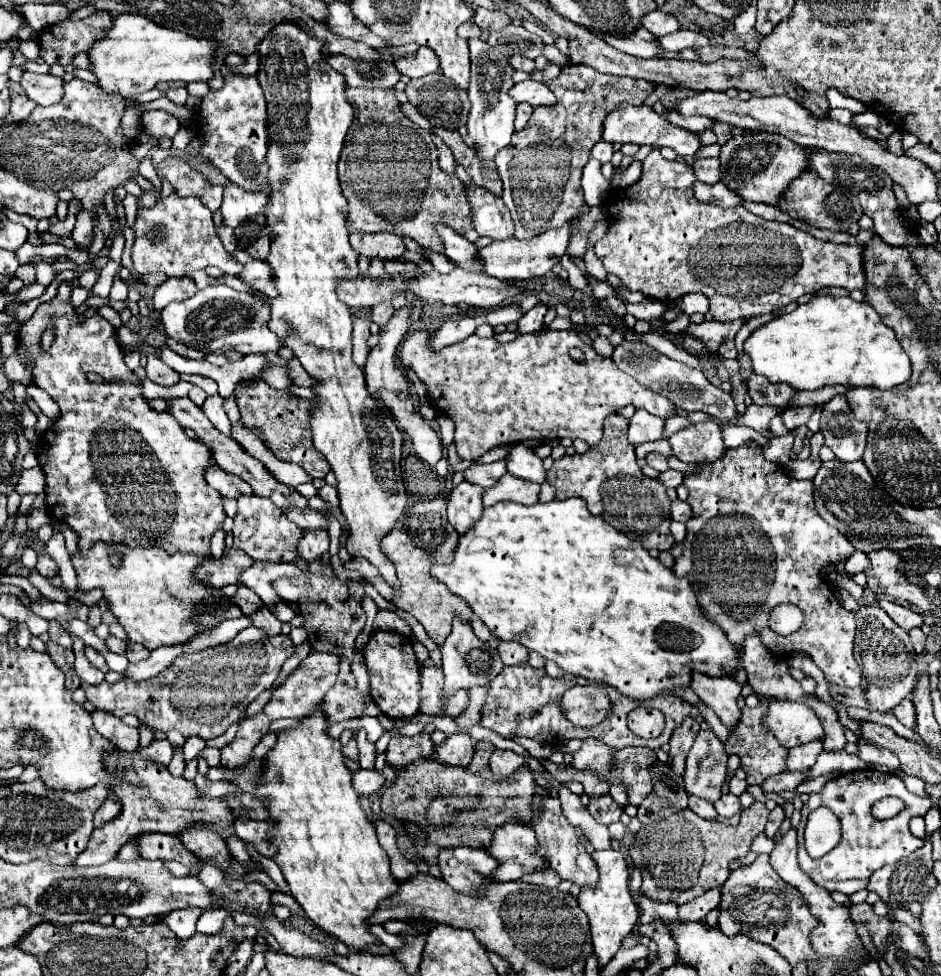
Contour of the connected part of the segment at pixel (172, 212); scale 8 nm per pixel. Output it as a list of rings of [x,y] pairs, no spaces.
[[[169,197],[157,201],[153,209],[141,211],[143,233],[137,233],[133,243],[133,265],[145,273],[165,273],[167,277],[185,277],[191,271],[219,267],[227,275],[239,275],[241,265],[225,251],[211,217],[211,211],[195,197]]]

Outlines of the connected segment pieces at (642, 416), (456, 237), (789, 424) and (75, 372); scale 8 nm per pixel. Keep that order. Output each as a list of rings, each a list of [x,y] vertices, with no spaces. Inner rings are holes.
[[[637,409],[635,415],[629,419],[629,443],[641,445],[647,441],[659,441],[663,439],[665,421],[661,417],[653,417],[651,413],[645,413],[645,409]]]
[[[435,223],[435,231],[443,239],[443,247],[445,247],[443,253],[449,261],[457,263],[459,267],[463,267],[467,271],[481,271],[481,263],[475,257],[477,247],[471,241],[467,241],[465,237],[455,233],[445,223]]]
[[[789,407],[789,409],[783,411],[781,419],[783,419],[785,427],[787,427],[789,431],[793,431],[795,427],[805,425],[805,423],[809,421],[811,413],[813,413],[813,407]]]
[[[63,281],[57,295],[41,303],[37,313],[19,327],[19,355],[23,363],[33,363],[33,383],[47,391],[59,405],[61,415],[43,433],[37,443],[37,459],[47,477],[47,507],[51,515],[67,523],[79,537],[79,547],[89,549],[93,541],[113,541],[145,547],[145,541],[177,541],[177,553],[193,553],[199,557],[211,555],[209,539],[221,529],[225,511],[221,495],[203,479],[205,465],[211,463],[209,449],[189,439],[175,417],[157,413],[143,397],[141,381],[125,365],[123,351],[115,335],[115,327],[99,313],[81,323],[69,303],[69,281]],[[53,329],[55,339],[49,351],[41,349],[41,335]],[[87,373],[95,373],[103,383],[91,383]]]

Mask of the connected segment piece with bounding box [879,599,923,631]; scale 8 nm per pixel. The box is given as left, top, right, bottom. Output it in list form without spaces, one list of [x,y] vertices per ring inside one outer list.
[[[879,601],[879,607],[885,609],[885,613],[899,625],[903,627],[905,631],[911,631],[915,627],[921,627],[923,625],[923,615],[907,609],[907,607],[901,607],[897,603],[891,603],[891,601]]]

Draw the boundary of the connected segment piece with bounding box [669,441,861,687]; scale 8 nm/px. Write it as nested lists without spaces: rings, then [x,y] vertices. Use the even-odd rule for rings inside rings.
[[[749,441],[737,449],[727,449],[715,463],[703,465],[701,473],[685,475],[685,485],[689,489],[687,503],[691,505],[693,515],[687,521],[685,539],[669,549],[675,561],[673,573],[689,579],[703,615],[725,631],[727,639],[737,647],[739,661],[743,659],[745,639],[759,635],[763,647],[775,657],[785,659],[793,653],[807,653],[831,685],[857,687],[861,683],[861,669],[853,657],[855,617],[853,611],[839,605],[829,581],[821,579],[821,569],[825,565],[845,561],[855,547],[847,535],[839,533],[817,513],[813,483],[791,479],[789,475],[779,473],[779,469],[779,465],[765,461],[761,447],[755,441]],[[781,603],[793,603],[805,615],[803,627],[787,637],[769,629],[769,615]]]

